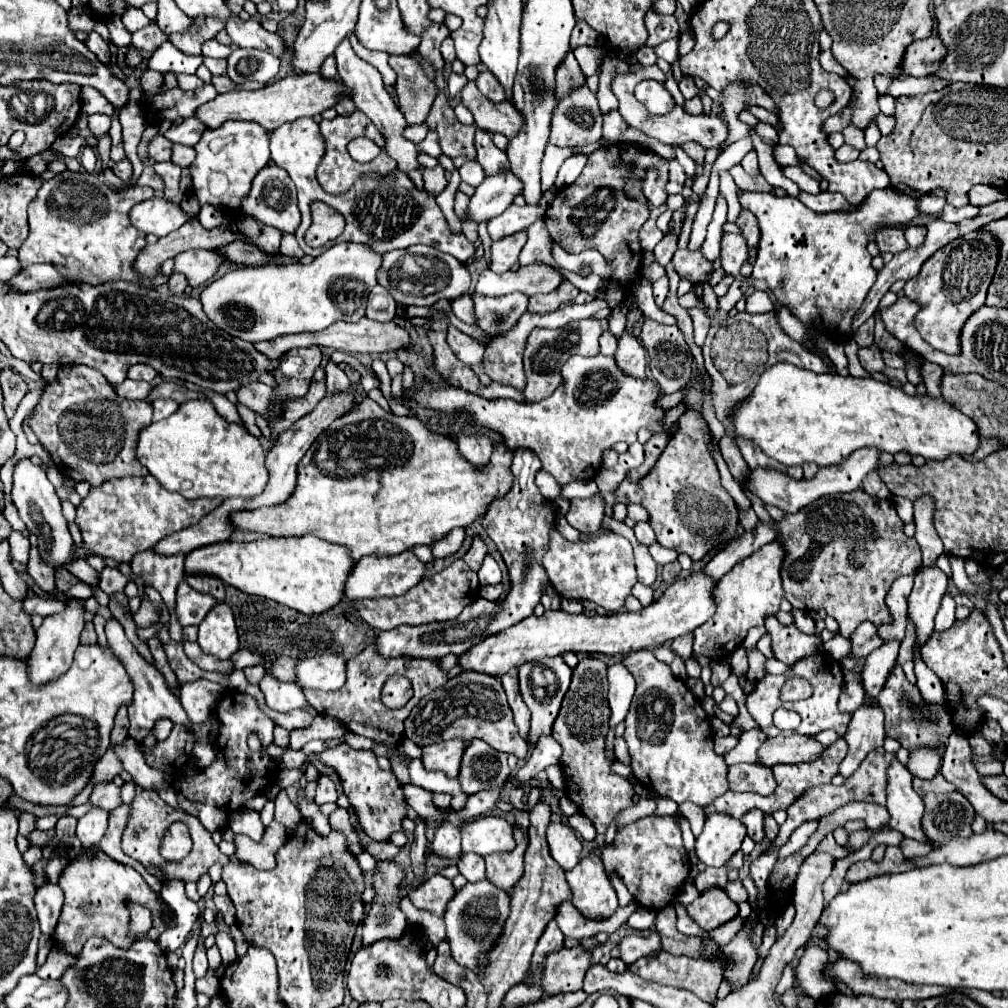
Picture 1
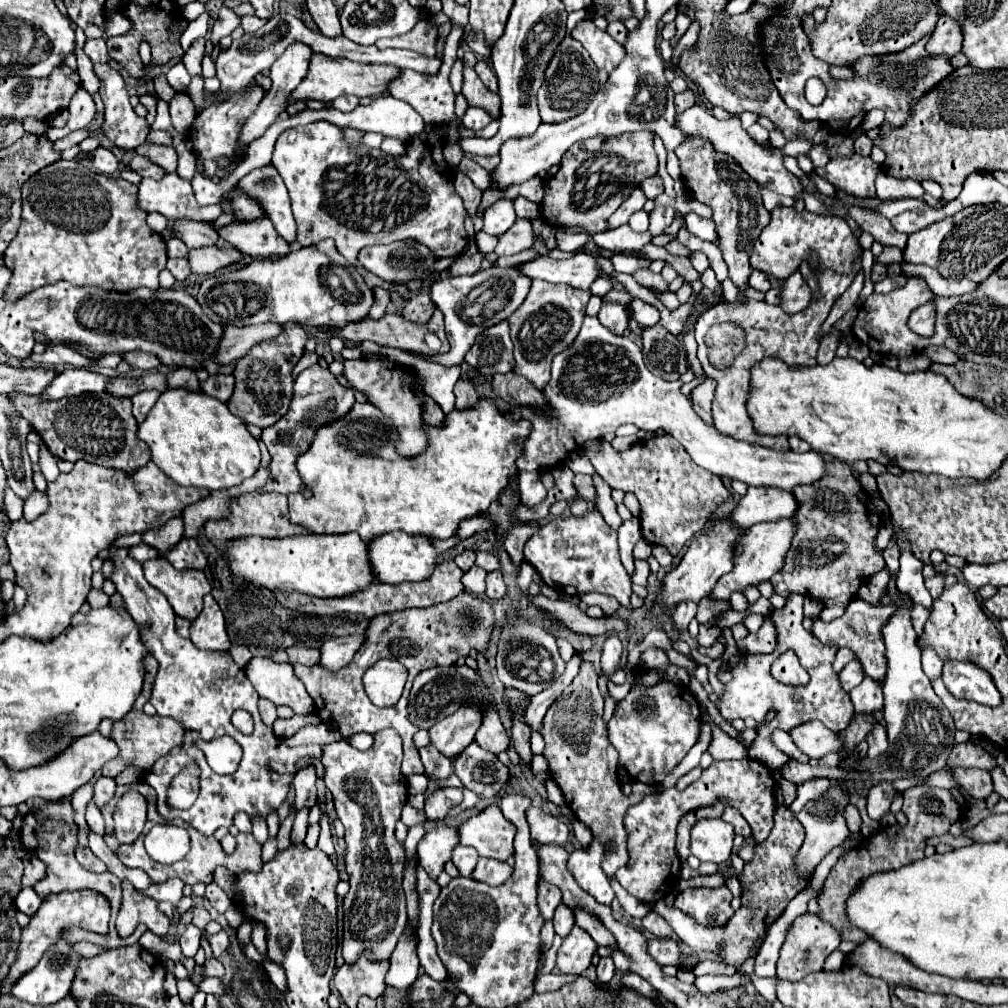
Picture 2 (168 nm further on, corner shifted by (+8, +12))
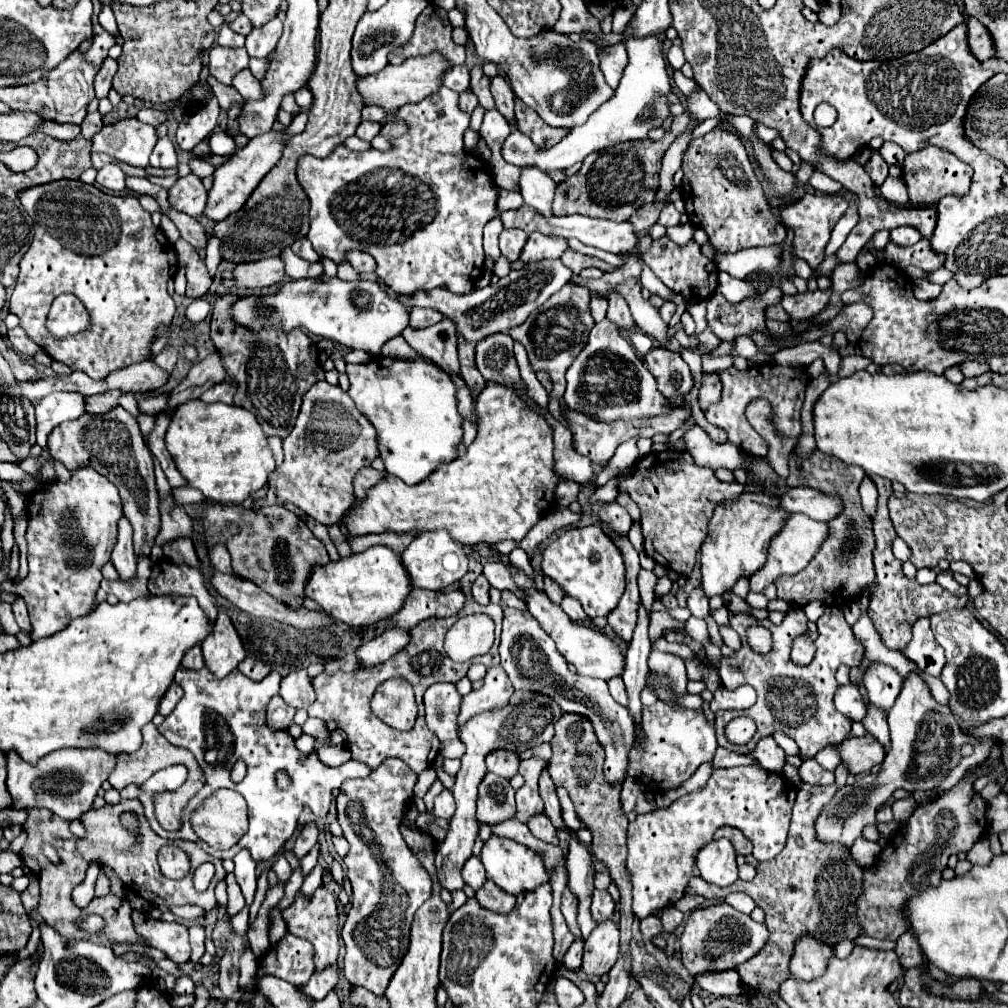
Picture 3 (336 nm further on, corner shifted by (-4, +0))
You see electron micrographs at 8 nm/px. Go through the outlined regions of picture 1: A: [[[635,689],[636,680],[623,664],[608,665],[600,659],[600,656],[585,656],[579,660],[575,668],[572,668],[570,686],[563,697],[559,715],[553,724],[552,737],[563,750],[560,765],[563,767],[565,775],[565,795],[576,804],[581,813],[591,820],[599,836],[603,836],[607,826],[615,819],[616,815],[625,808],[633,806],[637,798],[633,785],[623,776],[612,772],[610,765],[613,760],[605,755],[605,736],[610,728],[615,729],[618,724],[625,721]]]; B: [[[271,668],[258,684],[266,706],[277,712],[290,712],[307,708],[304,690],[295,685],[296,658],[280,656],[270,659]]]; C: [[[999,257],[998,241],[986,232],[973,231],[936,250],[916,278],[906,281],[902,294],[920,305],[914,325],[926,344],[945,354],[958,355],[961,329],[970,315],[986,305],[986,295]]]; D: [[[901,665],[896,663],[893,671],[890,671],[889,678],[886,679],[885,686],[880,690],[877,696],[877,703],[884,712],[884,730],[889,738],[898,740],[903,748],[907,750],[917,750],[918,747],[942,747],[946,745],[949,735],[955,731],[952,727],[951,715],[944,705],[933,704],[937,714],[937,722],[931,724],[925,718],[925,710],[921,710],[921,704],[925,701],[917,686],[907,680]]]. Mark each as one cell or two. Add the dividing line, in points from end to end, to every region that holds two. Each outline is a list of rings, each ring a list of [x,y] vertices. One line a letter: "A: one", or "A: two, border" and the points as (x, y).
A: two, border (608, 665), (606, 675), (607, 702), (610, 710), (608, 725), (610, 727)
B: two, border (266, 673), (273, 675), (279, 680), (294, 681)
C: one
D: one

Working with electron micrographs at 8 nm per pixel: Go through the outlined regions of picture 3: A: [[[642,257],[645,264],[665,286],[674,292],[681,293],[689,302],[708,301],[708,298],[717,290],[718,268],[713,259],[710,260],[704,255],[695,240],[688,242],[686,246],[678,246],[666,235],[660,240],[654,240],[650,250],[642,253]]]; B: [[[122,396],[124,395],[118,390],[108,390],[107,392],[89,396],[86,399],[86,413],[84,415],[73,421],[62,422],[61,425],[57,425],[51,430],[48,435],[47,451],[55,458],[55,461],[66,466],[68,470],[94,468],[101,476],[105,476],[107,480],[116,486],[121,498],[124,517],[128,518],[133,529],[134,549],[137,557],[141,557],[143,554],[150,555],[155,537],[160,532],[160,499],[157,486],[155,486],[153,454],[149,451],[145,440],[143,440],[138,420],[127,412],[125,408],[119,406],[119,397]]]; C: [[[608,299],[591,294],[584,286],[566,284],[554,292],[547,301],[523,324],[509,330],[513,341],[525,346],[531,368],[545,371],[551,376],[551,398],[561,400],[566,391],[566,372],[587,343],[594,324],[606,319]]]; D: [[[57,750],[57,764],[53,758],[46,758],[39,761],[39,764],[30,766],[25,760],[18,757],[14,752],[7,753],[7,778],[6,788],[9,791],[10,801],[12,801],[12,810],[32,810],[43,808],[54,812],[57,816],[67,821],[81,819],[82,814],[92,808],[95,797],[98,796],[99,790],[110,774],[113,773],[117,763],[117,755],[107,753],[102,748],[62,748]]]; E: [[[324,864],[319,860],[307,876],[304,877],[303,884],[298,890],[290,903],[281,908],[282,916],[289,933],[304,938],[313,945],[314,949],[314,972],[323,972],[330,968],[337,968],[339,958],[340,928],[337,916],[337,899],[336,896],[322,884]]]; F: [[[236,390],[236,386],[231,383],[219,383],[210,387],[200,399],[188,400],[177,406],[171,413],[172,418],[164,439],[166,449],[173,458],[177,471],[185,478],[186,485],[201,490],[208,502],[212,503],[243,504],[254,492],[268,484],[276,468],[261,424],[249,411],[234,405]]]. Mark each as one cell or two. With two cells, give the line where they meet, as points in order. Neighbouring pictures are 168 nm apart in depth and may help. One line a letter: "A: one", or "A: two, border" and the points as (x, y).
A: one
B: two, border (118, 406), (116, 405), (104, 413), (86, 413)
C: two, border (591, 294), (589, 309), (595, 323)
D: one
E: two, border (322, 885), (310, 895), (306, 895), (300, 888)
F: two, border (200, 399), (207, 402), (223, 401), (233, 405)

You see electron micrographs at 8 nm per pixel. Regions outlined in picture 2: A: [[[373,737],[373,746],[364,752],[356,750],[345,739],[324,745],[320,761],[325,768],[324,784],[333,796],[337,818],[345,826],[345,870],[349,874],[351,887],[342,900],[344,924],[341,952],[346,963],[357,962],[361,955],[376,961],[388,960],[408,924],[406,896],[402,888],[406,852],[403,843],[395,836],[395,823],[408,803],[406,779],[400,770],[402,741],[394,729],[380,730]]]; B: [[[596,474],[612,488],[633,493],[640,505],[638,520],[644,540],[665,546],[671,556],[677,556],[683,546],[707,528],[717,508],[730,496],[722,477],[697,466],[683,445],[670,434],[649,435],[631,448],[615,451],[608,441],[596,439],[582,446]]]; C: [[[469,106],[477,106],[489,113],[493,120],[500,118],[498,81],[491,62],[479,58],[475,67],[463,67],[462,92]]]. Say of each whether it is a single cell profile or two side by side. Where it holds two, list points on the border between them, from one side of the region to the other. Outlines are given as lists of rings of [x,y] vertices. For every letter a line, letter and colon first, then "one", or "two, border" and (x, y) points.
A: one
B: one
C: two, border (474, 67), (473, 69), (479, 79), (491, 91), (497, 93)

